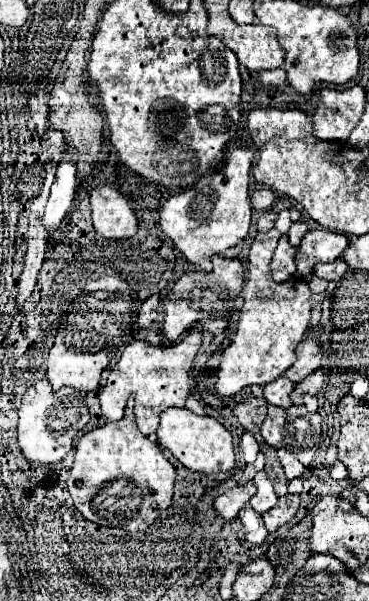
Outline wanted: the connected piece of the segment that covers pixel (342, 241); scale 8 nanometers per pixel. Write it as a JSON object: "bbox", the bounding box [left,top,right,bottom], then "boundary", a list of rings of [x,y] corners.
{"bbox":[296,229,348,277],"boundary":[[[310,229],[296,253],[298,275],[306,277],[312,273],[316,263],[328,263],[342,255],[348,247],[348,237],[344,233],[326,231],[326,229]]]}

